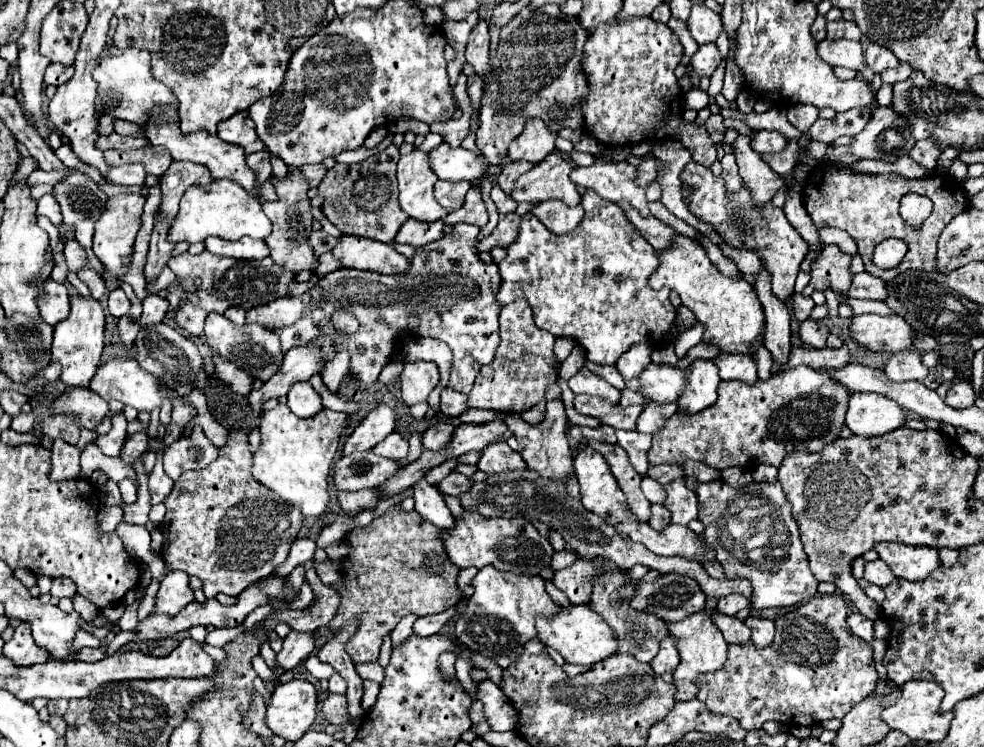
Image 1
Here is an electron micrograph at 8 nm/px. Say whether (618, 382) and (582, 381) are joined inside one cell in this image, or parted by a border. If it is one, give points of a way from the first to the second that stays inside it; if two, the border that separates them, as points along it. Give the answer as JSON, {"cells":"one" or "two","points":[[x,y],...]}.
{"cells":"two","points":[[585,367],[589,369],[589,372],[605,379],[613,388],[619,389],[621,392]]}

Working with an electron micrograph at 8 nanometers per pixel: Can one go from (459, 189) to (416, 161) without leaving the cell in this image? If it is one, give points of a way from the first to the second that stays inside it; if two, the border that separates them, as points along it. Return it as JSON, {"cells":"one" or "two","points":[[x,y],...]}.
{"cells":"two","points":[[439,180],[434,185],[434,195],[435,198],[438,200],[438,203],[442,207],[444,207],[446,211],[449,212]]}

